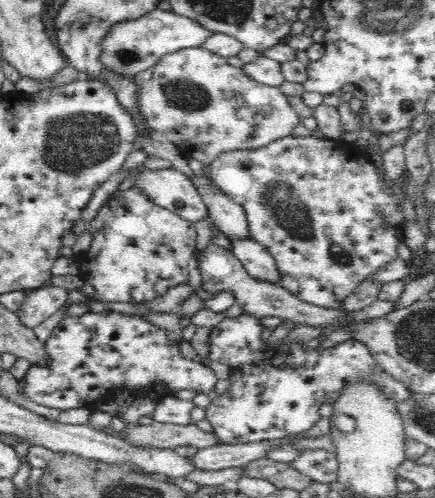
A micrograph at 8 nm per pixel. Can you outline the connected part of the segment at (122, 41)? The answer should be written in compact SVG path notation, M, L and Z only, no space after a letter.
M164 7L154 9L137 20L128 20L113 26L108 35L105 35L101 62L107 70L115 74L134 78L138 73L158 64L164 55L184 48L202 47L212 34L215 33L204 28L204 25L196 20L176 14Z

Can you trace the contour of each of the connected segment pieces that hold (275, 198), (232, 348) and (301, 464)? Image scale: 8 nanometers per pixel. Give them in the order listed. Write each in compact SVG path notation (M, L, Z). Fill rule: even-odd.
M313 134L305 137L290 135L280 138L280 140L274 140L256 150L246 149L222 152L207 167L206 172L216 188L219 188L230 200L244 207L251 238L265 246L266 250L275 258L278 271L282 274L280 285L306 303L320 305L323 308L341 309L344 306L346 297L350 296L362 281L378 272L388 262L398 258L398 244L400 244L400 240L403 240L404 226L406 226L407 222L402 207L405 189L404 180L402 177L397 180L392 180L389 177L381 178L376 169L376 164L366 152L365 147L359 148L355 143L350 144L347 141L342 141L341 138L334 140L319 139L314 137Z
M245 313L237 317L225 317L211 328L208 337L208 360L227 364L230 368L230 386L224 394L214 397L205 409L205 418L211 422L213 433L222 443L248 444L278 440L284 436L306 432L320 420L318 410L324 402L330 401L326 395L337 390L341 391L346 383L374 381L388 397L396 401L396 404L412 394L404 383L396 380L376 364L368 345L361 343L360 340L352 338L344 340L343 343L338 343L327 350L321 350L319 347L306 350L302 348L302 343L285 343L284 339L274 346L267 346L260 338L265 326L259 319Z
M306 449L290 465L316 482L336 482L339 462L337 456L324 449Z

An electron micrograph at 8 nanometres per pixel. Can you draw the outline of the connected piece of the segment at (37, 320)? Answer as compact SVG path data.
M46 284L26 292L26 300L17 312L19 319L28 328L36 328L45 318L66 307L69 291L60 286Z

